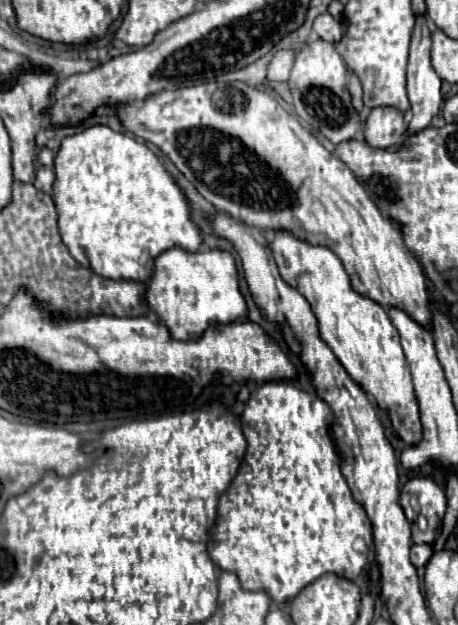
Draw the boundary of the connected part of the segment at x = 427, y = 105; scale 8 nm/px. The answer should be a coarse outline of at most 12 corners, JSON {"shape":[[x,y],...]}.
{"shape":[[417,17],[409,49],[405,135],[427,129],[441,107],[431,33]]}

